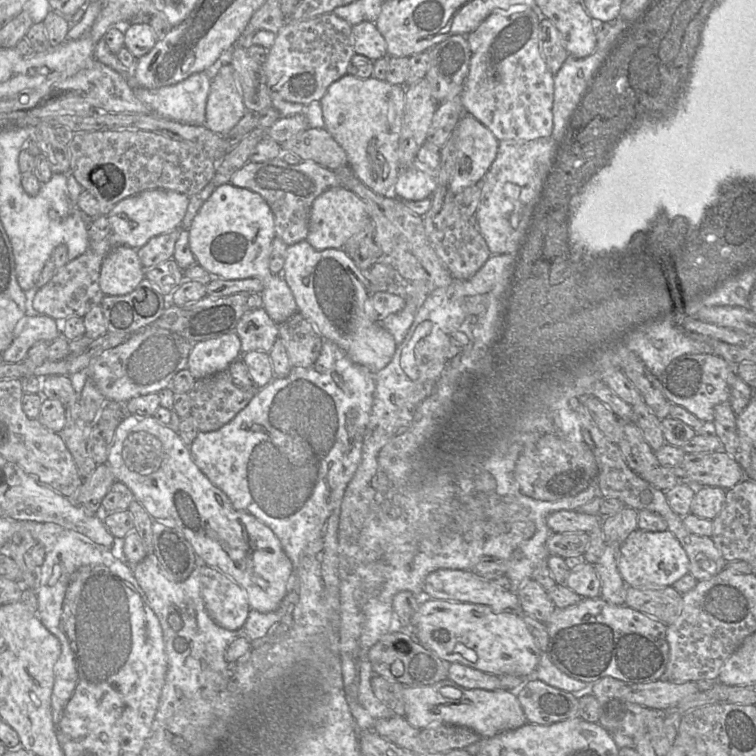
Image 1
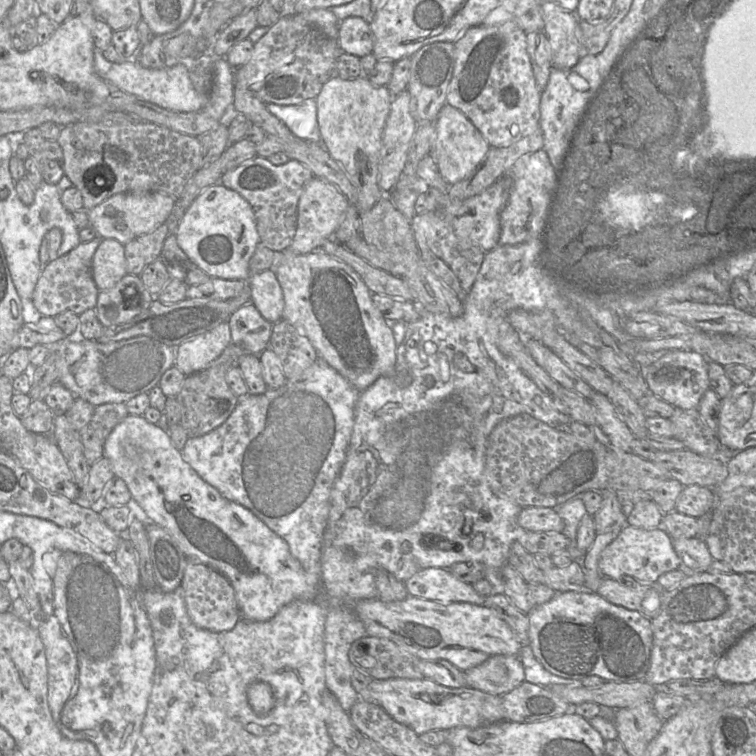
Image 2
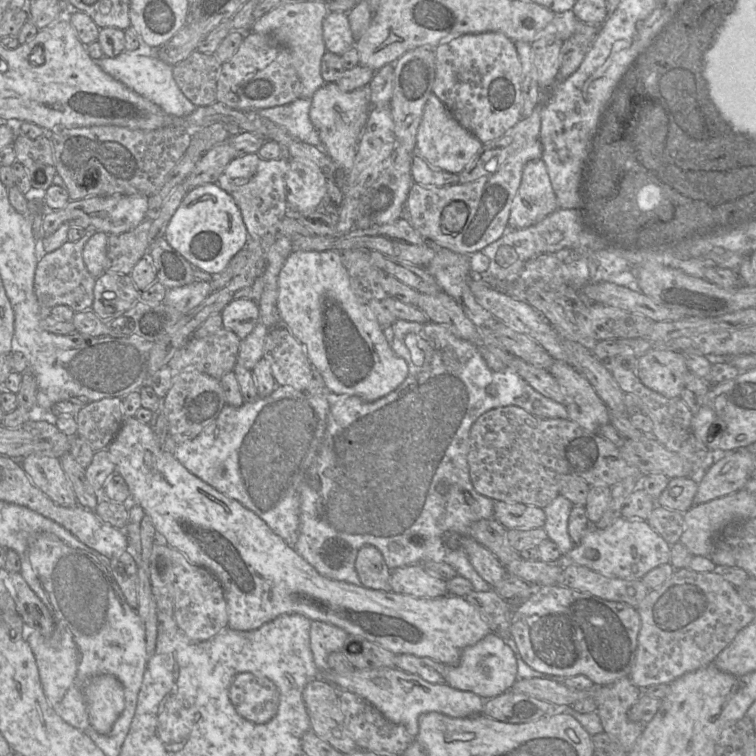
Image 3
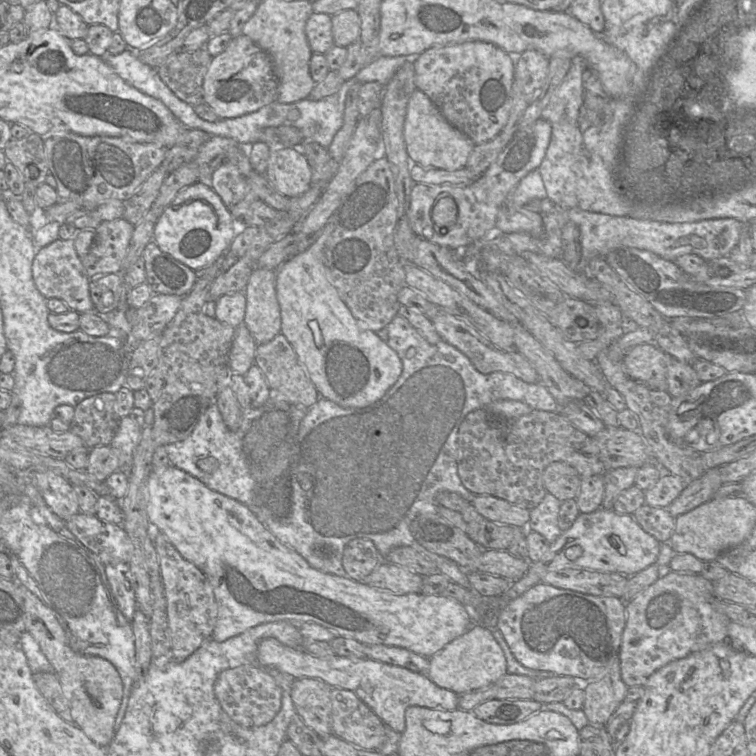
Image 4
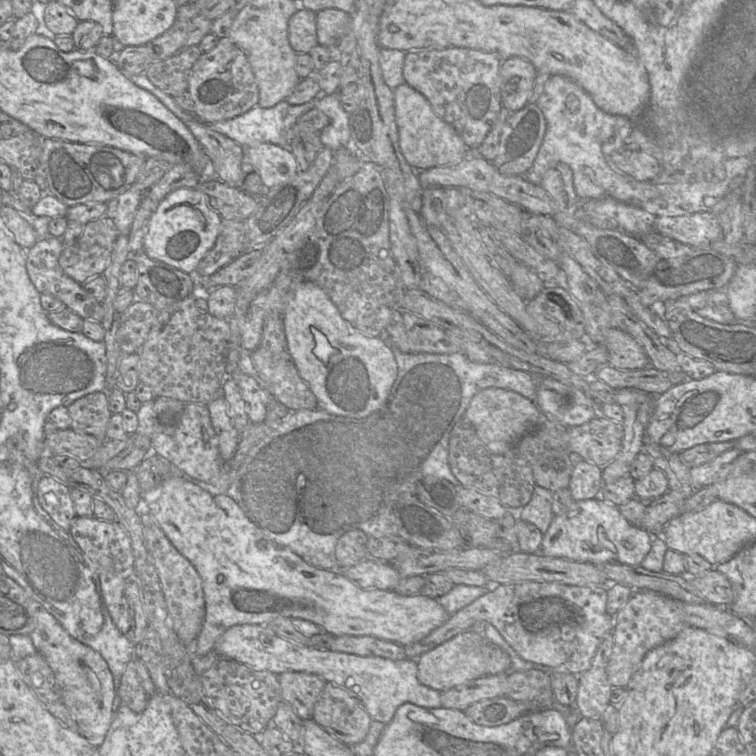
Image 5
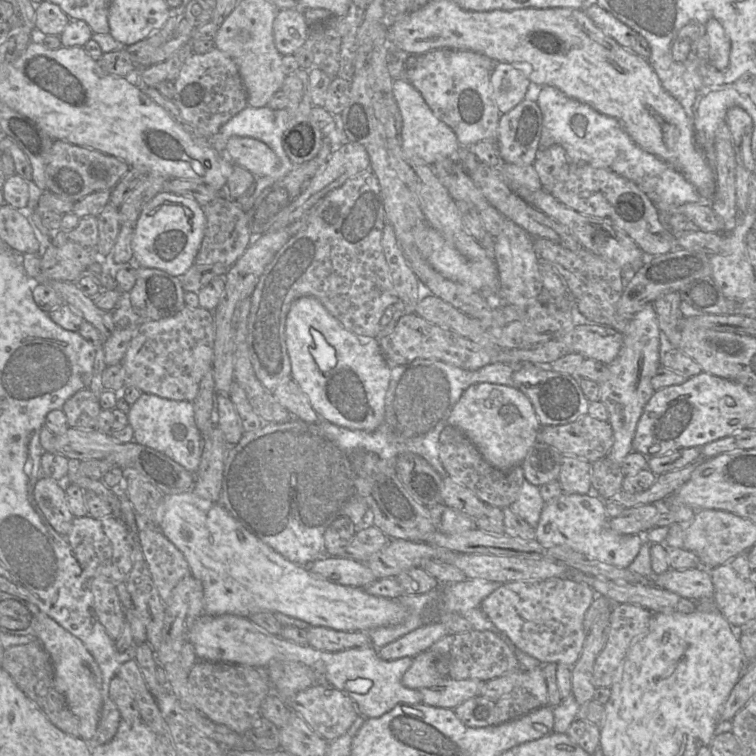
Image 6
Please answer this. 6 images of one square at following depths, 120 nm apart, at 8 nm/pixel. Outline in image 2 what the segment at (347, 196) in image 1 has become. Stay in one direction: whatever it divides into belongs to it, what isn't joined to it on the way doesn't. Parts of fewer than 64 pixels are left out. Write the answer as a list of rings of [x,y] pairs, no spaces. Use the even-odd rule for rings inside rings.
[[[313,177],[303,190],[298,203],[297,229],[289,250],[306,254],[318,250],[327,239],[333,239],[350,206],[347,197],[331,182]]]

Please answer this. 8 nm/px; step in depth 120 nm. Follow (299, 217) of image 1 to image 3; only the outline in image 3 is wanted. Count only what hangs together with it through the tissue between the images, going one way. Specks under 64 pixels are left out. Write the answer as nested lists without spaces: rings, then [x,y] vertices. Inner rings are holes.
[[[257,153],[236,156],[218,178],[217,184],[232,196],[239,207],[249,238],[259,240],[266,234],[279,235],[279,223],[287,215],[286,173],[289,158],[265,160]]]

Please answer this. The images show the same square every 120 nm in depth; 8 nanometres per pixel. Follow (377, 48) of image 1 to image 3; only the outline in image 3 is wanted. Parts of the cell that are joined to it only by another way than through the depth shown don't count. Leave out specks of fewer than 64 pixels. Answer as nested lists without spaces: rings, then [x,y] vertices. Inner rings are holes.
[[[329,12],[323,21],[323,38],[326,51],[342,55],[356,42],[348,16],[343,12]]]

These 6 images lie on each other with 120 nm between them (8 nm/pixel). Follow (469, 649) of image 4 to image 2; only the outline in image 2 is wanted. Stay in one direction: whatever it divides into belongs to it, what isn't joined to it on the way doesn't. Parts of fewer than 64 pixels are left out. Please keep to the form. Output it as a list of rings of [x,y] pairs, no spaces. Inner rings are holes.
[[[495,655],[466,670],[467,687],[502,696],[525,681],[524,666],[518,656]]]

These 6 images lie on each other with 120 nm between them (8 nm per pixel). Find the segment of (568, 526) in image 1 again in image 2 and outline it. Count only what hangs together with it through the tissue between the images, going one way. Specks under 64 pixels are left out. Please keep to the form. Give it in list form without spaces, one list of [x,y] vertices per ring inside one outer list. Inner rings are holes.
[[[523,507],[518,516],[518,524],[533,532],[562,532],[565,524],[554,508]]]

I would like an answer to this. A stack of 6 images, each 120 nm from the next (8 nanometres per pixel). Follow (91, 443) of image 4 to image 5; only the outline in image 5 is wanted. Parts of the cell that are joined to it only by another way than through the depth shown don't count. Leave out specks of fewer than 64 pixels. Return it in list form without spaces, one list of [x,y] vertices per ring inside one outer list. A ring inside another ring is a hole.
[[[108,392],[90,393],[67,408],[72,419],[71,429],[92,435],[101,441],[107,439],[106,430],[112,415],[108,405]]]

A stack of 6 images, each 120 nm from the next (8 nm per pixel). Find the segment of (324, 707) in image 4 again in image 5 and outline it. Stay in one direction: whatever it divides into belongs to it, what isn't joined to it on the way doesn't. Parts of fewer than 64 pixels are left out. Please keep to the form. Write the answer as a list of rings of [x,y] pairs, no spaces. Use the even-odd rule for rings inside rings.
[[[284,672],[278,675],[282,700],[293,707],[302,720],[312,719],[316,702],[327,683],[318,675]]]

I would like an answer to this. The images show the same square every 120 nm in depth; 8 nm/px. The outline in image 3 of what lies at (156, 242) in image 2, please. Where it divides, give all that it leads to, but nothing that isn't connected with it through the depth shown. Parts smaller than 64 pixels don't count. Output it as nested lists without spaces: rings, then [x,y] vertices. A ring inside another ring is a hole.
[[[146,218],[134,229],[121,234],[108,234],[107,258],[110,266],[106,272],[129,275],[137,262],[148,257],[151,218]]]

